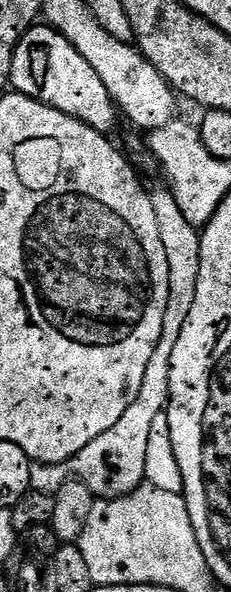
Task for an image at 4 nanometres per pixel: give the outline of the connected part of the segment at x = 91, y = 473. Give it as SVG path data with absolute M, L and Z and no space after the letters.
M161 185L157 191L151 192L151 197L154 217L158 220L158 237L162 237L162 249L168 258L168 304L164 310L162 337L154 349L154 357L150 357L150 365L146 365L146 377L142 377L142 385L130 401L126 413L122 413L122 418L111 429L106 429L102 437L90 441L82 453L66 463L33 463L31 490L50 492L51 483L65 483L73 475L82 480L96 498L116 499L130 494L145 482L146 447L150 440L150 429L153 428L155 417L164 413L168 406L170 357L184 324L188 304L192 302L192 288L196 286L196 269L200 262L200 231L190 225L190 221L186 221L171 190Z

